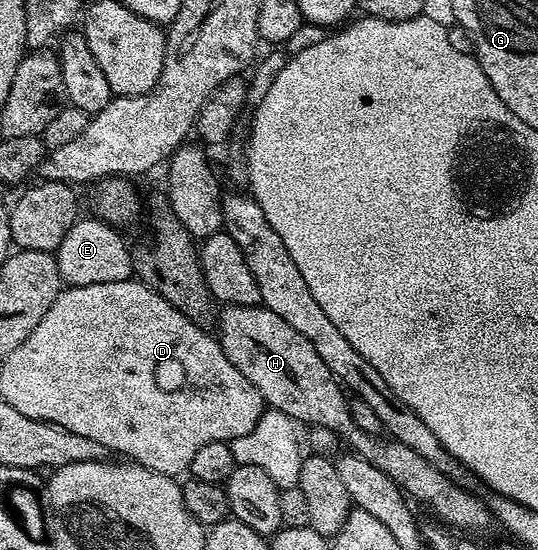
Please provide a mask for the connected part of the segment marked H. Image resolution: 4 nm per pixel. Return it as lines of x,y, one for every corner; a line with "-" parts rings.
262,304
224,305
218,330
217,345
223,349
225,356
229,356
231,369
237,371
247,383
253,384
257,392
261,392
264,403
270,409
285,412
285,416
289,416
296,424
304,422
307,428
320,426
334,432
342,441
344,438
354,453
369,460
369,464
376,468
381,468
381,472
385,472
408,499
416,503
424,502
448,527
459,532
475,532
471,530
483,530
487,525
492,525
490,505
459,486
463,484
456,479
429,464
425,456
417,456
417,452
413,452
413,448
405,448
405,444
383,436
366,435
357,428
350,416
348,395
339,379
333,376
333,372
329,372
329,368
325,368
325,360
317,356
313,344
309,344
301,332
289,328
289,324
285,324
277,312

